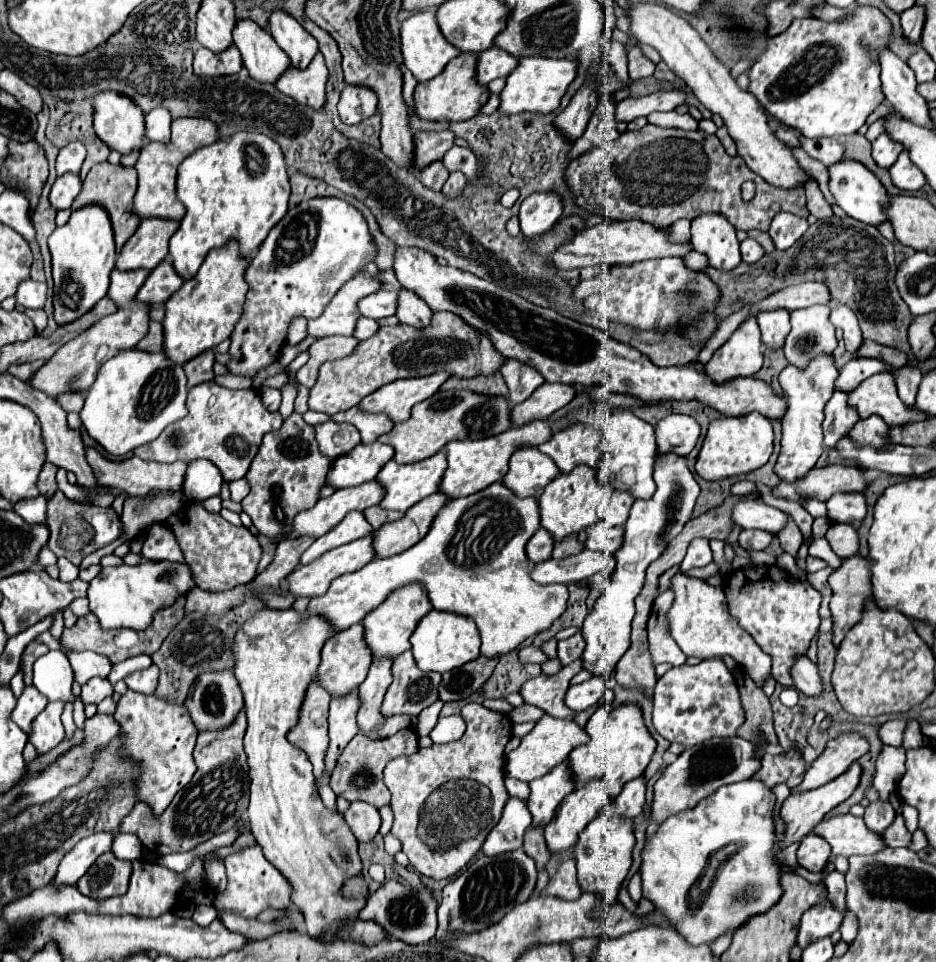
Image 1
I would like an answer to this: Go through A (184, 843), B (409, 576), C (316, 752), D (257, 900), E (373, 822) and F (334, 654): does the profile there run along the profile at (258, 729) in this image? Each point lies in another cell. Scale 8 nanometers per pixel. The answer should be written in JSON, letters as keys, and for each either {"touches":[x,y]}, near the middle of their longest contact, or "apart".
{"A":{"touches":[246,762]},"B":{"touches":[323,617]},"C":{"touches":[307,753]},"D":{"touches":[279,870]},"E":{"touches":[349,829]},"F":{"touches":[321,651]}}

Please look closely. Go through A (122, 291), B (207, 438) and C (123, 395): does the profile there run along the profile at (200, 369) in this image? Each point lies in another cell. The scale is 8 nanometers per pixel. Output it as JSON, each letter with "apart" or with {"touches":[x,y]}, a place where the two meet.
{"A":"apart","B":{"touches":[199,383]},"C":{"touches":[185,374]}}

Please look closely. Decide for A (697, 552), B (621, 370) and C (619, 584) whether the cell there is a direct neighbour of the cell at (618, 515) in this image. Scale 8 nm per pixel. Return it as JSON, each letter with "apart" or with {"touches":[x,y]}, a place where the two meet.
{"A":"apart","B":"apart","C":{"touches":[628,512]}}

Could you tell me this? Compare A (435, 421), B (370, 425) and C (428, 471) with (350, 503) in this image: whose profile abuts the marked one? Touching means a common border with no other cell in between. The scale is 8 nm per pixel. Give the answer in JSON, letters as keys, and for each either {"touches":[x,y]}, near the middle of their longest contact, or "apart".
{"A":"apart","B":"apart","C":{"touches":[382,489]}}

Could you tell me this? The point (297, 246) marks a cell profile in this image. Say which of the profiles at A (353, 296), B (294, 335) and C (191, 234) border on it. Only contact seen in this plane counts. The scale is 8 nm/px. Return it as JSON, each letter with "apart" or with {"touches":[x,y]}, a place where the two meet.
{"A":{"touches":[333,296]},"B":{"touches":[290,322]},"C":{"touches":[269,231]}}

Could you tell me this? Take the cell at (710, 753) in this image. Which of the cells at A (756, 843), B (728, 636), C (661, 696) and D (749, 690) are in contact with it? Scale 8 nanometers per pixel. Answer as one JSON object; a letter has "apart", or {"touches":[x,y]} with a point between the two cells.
{"A":{"touches":[704,798]},"B":"apart","C":{"touches":[711,738]},"D":{"touches":[745,738]}}

